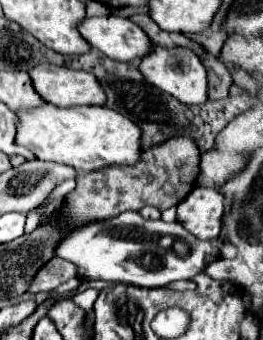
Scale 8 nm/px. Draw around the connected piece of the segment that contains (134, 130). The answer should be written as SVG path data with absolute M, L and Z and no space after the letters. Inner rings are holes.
M50 103L40 109L18 109L16 141L30 149L42 161L54 161L74 167L78 173L90 173L108 165L134 165L140 159L140 127L128 117L102 105L54 107Z

